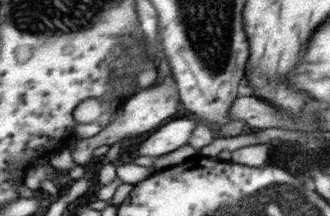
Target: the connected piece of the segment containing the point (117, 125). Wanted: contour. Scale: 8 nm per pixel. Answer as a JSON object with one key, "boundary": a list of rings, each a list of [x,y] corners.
{"boundary":[[[166,75],[166,81],[164,81],[164,83],[160,83],[160,85],[158,85],[158,87],[152,87],[152,89],[148,89],[148,91],[140,91],[140,93],[136,93],[136,95],[134,95],[134,97],[130,97],[130,99],[128,99],[128,101],[126,101],[126,109],[124,109],[124,107],[122,107],[122,113],[120,113],[120,115],[116,115],[116,119],[114,119],[114,121],[112,121],[112,123],[110,123],[110,127],[104,127],[104,129],[102,129],[102,131],[100,131],[100,133],[98,133],[97,135],[94,135],[94,139],[82,139],[82,141],[80,141],[80,143],[78,143],[78,147],[76,147],[76,149],[74,149],[74,151],[72,151],[72,157],[74,157],[74,159],[76,159],[76,163],[80,163],[80,166],[85,166],[82,165],[82,163],[86,163],[86,161],[90,160],[90,151],[92,151],[92,149],[96,149],[96,147],[100,147],[100,145],[112,145],[112,143],[116,143],[116,141],[118,141],[118,139],[122,139],[122,137],[124,137],[124,135],[140,135],[140,133],[146,133],[146,131],[150,131],[150,129],[156,129],[156,127],[158,127],[158,125],[162,125],[162,123],[164,123],[164,121],[166,121],[166,119],[168,119],[168,117],[172,117],[172,115],[176,115],[176,113],[178,113],[178,111],[180,111],[180,109],[182,109],[182,107],[180,107],[180,103],[178,103],[178,101],[176,101],[176,99],[174,99],[174,97],[176,97],[176,93],[174,93],[174,87],[172,87],[172,85],[174,85],[174,81],[172,81],[172,79],[170,79],[170,75]]]}

